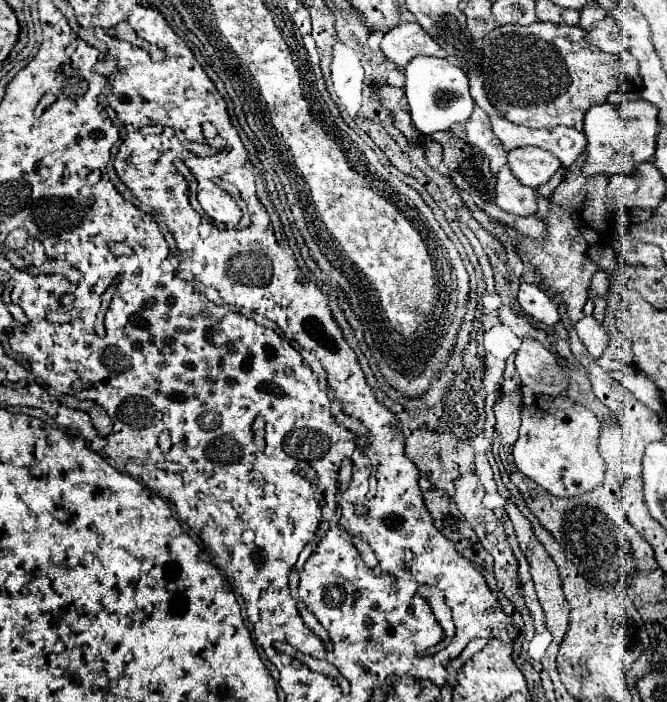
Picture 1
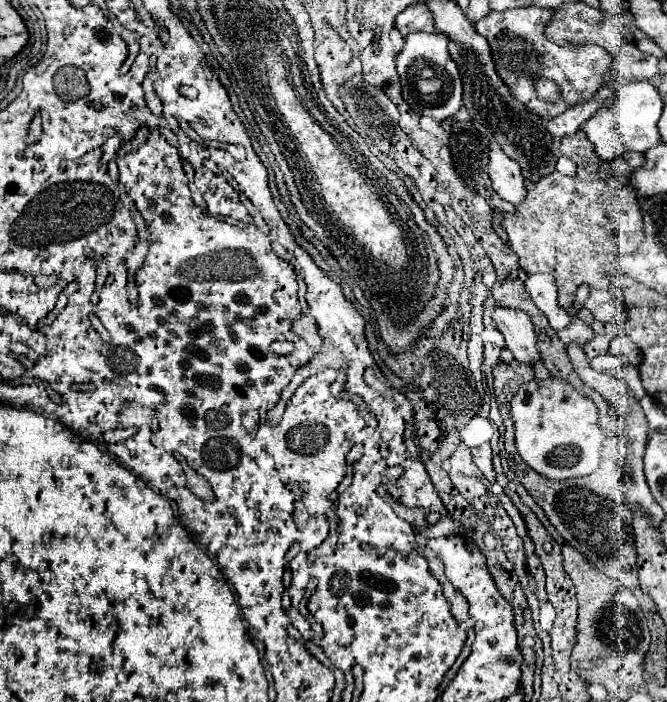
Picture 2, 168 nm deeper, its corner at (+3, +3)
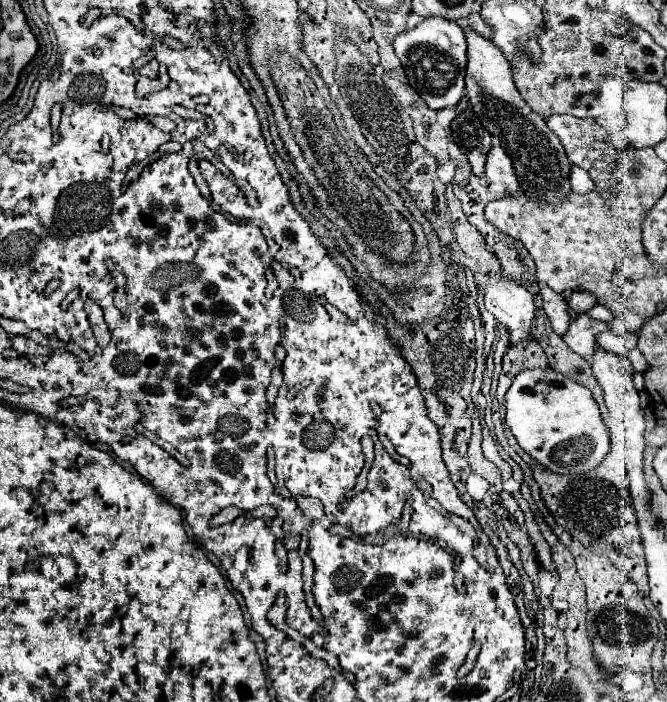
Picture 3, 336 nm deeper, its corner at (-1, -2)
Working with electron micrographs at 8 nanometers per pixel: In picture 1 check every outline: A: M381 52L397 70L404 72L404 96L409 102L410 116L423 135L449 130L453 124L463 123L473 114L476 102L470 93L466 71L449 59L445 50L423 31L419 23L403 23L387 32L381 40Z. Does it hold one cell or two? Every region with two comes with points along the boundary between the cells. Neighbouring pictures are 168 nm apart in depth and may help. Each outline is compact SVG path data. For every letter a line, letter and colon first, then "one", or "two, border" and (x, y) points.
A: two, border (448, 58), (433, 55), (417, 55), (403, 69), (404, 71)

